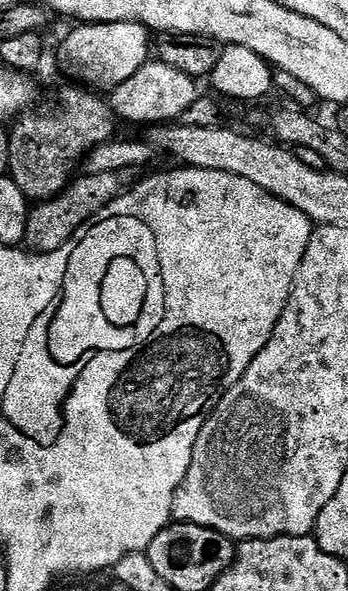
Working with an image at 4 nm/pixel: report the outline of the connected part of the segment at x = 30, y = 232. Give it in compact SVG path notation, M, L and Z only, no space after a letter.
M135 171L80 174L60 195L36 202L30 208L23 238L26 250L36 255L48 255L68 246L112 201L134 187L136 182Z

